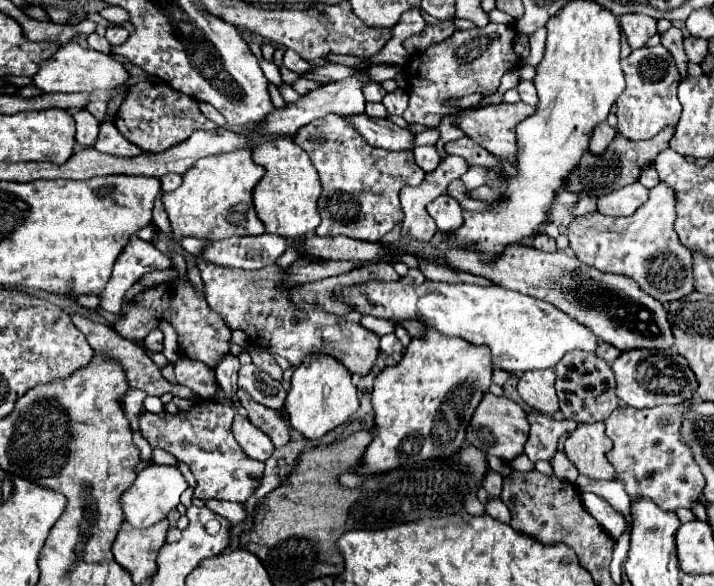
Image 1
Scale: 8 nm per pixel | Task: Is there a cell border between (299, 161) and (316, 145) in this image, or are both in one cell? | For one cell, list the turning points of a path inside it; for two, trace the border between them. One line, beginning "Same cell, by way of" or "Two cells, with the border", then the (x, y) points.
Two cells, with the border (294, 138), (294, 142), (309, 154), (311, 163), (313, 163), (313, 167), (315, 167), (319, 174), (322, 189), (317, 201), (319, 212)

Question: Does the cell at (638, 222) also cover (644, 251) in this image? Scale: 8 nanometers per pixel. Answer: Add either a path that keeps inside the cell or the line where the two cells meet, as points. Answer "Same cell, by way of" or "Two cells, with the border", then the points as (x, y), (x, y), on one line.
Same cell, by way of (627, 243)

